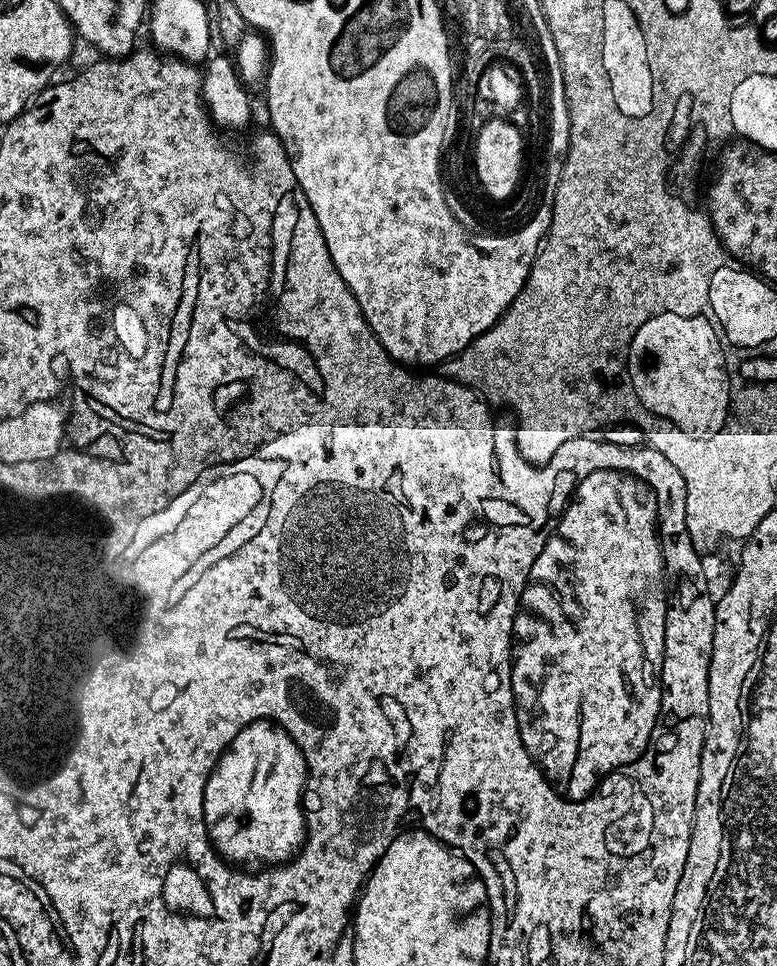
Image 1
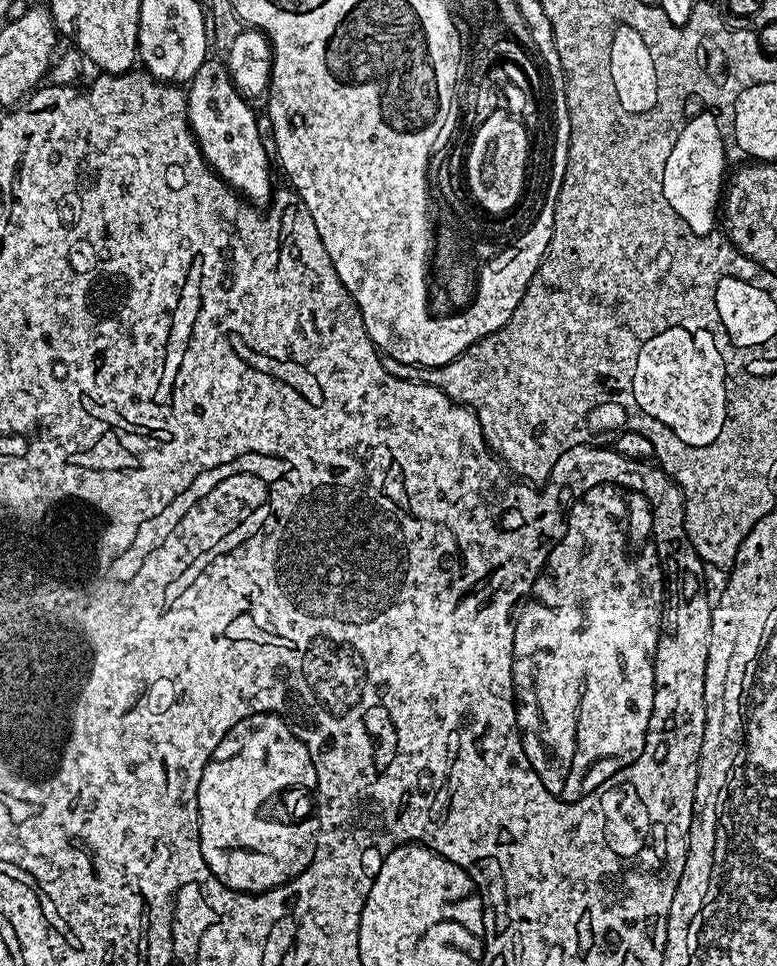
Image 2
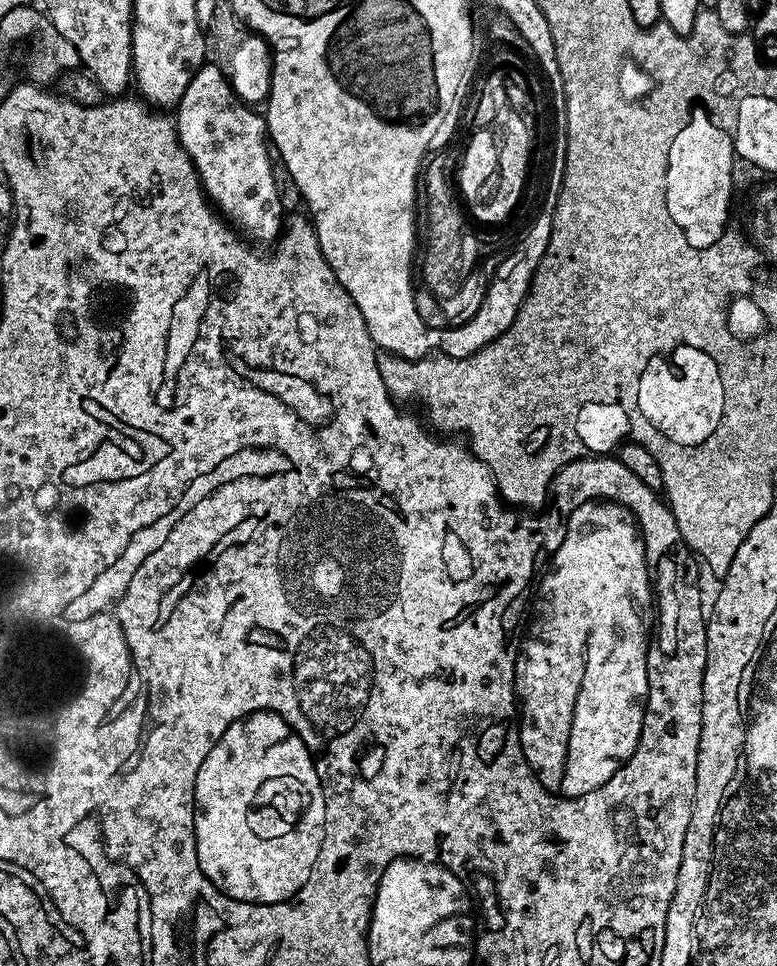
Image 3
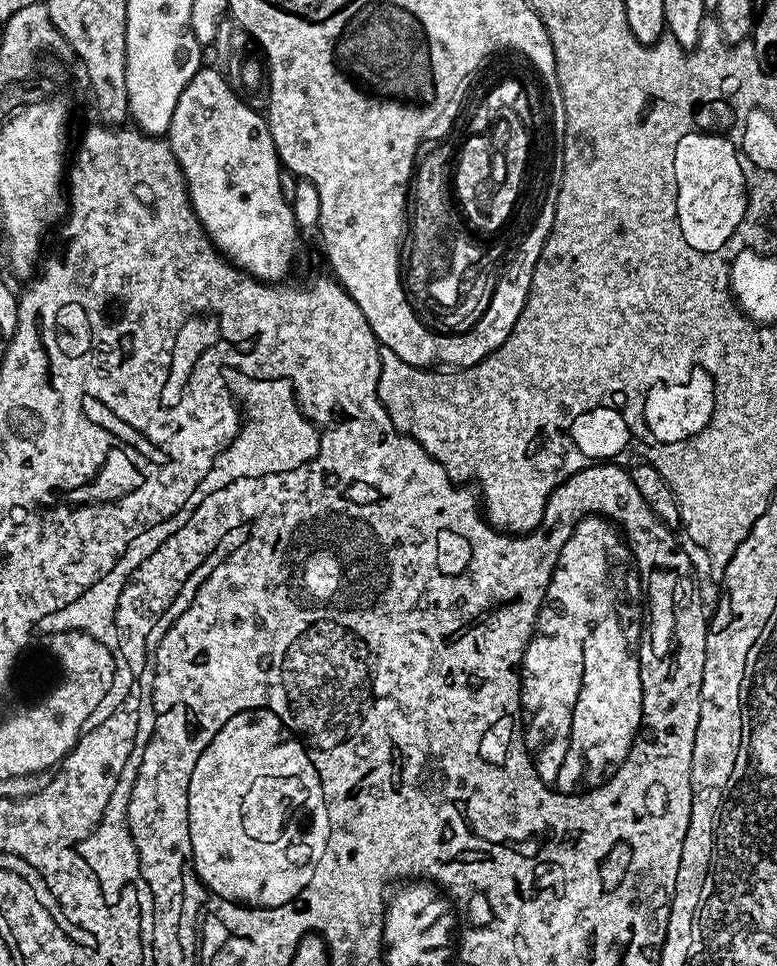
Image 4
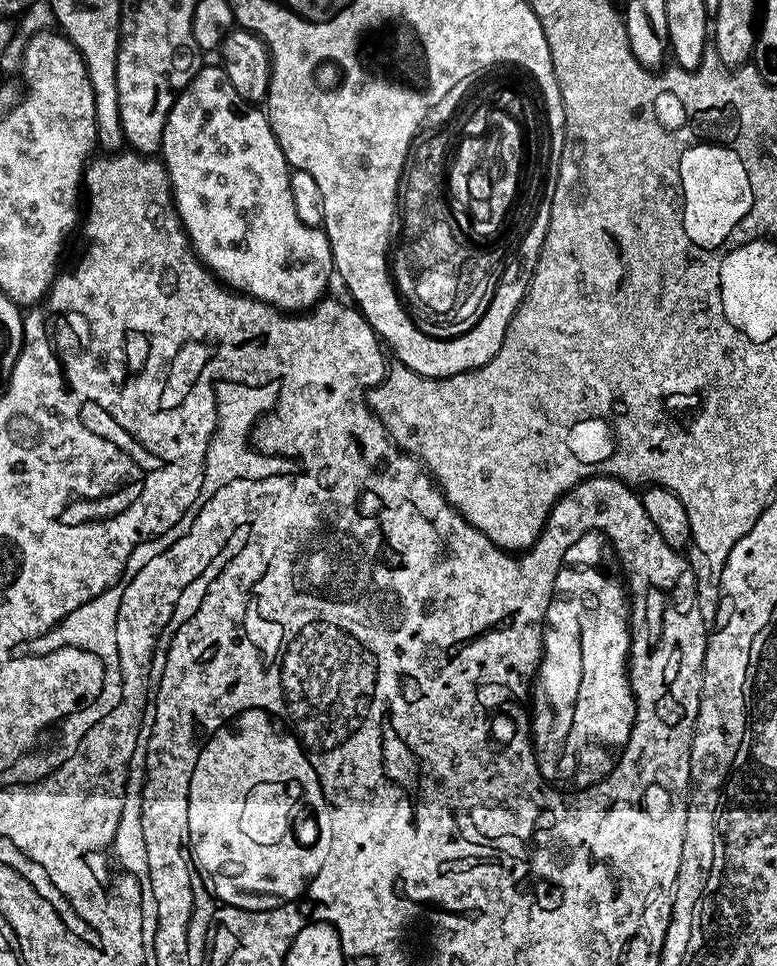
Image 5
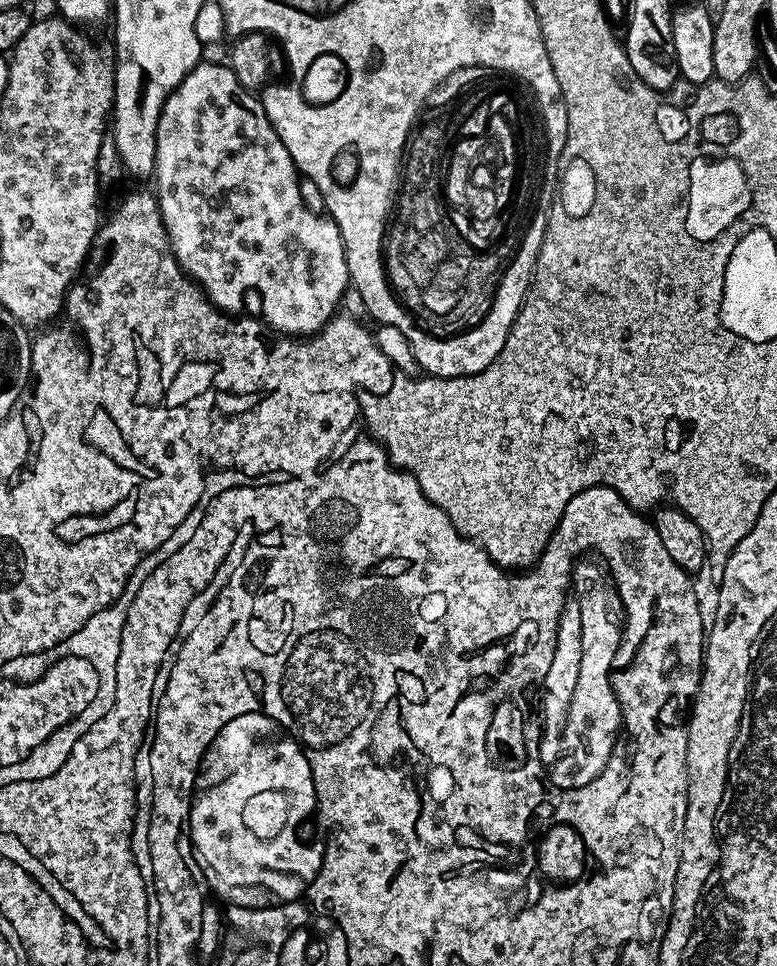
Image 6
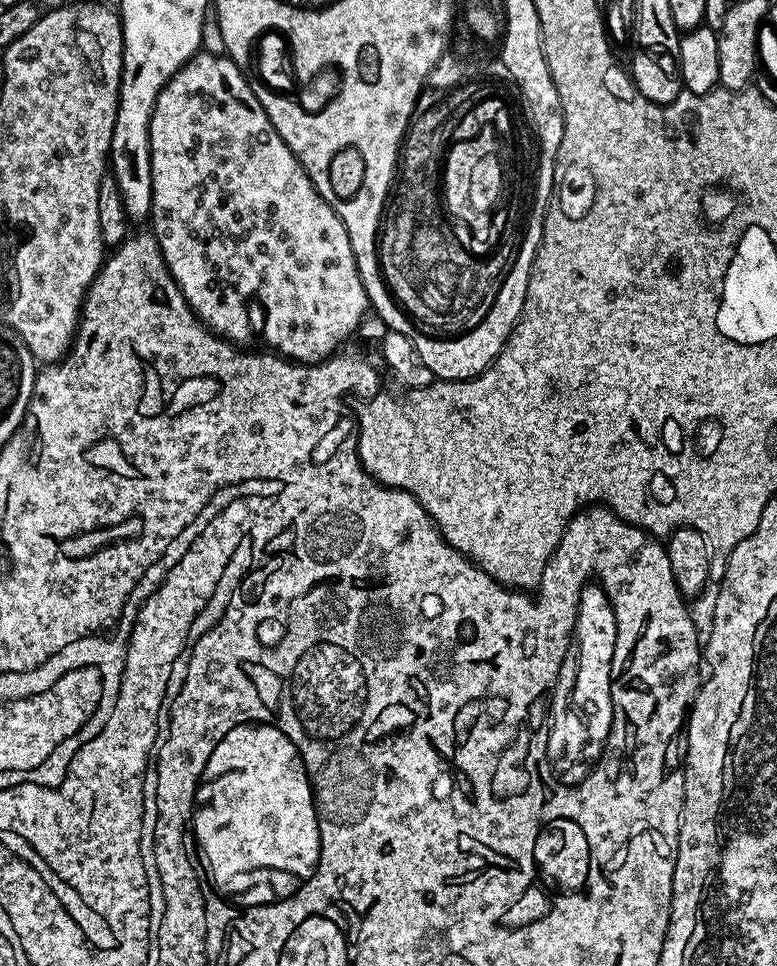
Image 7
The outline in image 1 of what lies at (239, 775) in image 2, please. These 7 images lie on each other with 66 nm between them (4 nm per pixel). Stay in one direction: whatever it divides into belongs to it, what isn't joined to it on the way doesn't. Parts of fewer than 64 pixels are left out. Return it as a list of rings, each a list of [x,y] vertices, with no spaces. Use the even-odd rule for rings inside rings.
[[[255,720],[250,722],[236,737],[228,743],[228,749],[220,756],[220,761],[208,775],[208,781],[204,787],[204,823],[210,826],[210,839],[217,852],[220,853],[225,867],[230,867],[233,878],[250,878],[257,882],[268,882],[271,875],[283,868],[291,868],[306,839],[306,813],[301,797],[304,795],[304,786],[308,782],[308,768],[304,764],[302,750],[294,742],[294,738],[288,733],[283,723],[270,720]]]

